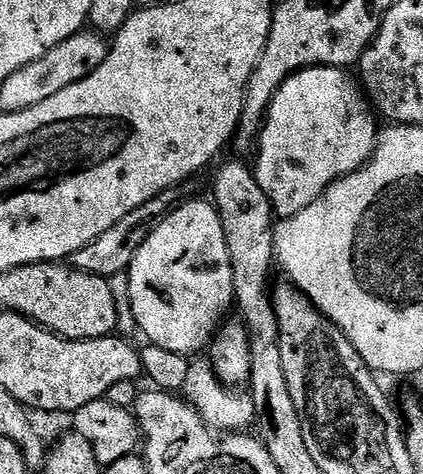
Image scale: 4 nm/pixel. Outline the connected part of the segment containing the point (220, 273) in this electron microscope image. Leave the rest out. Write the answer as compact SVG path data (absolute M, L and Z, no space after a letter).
M205 200L177 203L168 215L153 227L146 242L142 242L126 273L132 316L136 319L137 326L144 331L145 341L162 346L162 350L174 350L174 354L189 358L203 353L200 351L203 348L205 351L211 345L216 329L229 315L228 307L231 309L234 304L234 274L230 266L226 234L222 230L222 218L215 203Z

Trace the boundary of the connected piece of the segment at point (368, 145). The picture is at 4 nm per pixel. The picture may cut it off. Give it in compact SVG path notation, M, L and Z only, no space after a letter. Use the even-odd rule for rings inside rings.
M323 67L303 68L292 73L270 102L258 137L260 149L254 163L256 181L272 203L273 213L280 218L298 214L306 210L306 206L318 202L320 195L334 182L363 168L376 151L378 127L375 119L374 109L351 71Z

